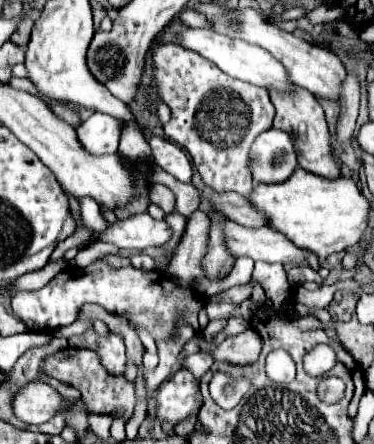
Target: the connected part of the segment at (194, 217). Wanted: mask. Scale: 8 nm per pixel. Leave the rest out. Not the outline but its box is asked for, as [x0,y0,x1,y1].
[169,210,209,286]

